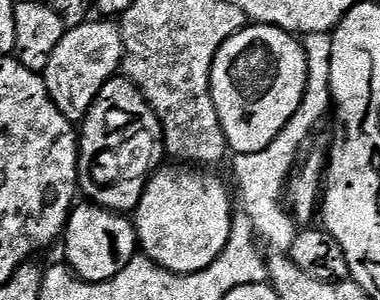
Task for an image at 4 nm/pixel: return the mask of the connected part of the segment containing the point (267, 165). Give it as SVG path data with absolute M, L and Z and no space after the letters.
M329 34L304 35L303 45L305 48L305 63L307 64L307 80L305 81L305 91L303 92L303 100L299 104L299 108L295 108L291 120L287 120L287 124L283 124L283 128L277 133L275 140L271 140L271 144L267 144L267 148L263 148L259 152L251 152L250 154L237 154L236 157L234 157L233 170L237 173L237 190L241 193L241 206L239 202L240 213L242 210L247 217L253 218L254 228L257 229L263 237L277 238L278 244L281 245L278 247L281 248L288 248L289 245L291 245L295 233L295 223L287 213L286 207L282 202L289 176L298 165L299 159L306 149L305 141L312 136L313 129L315 129L324 118L328 119L331 114L333 104L333 97L331 96L332 43L333 39Z

